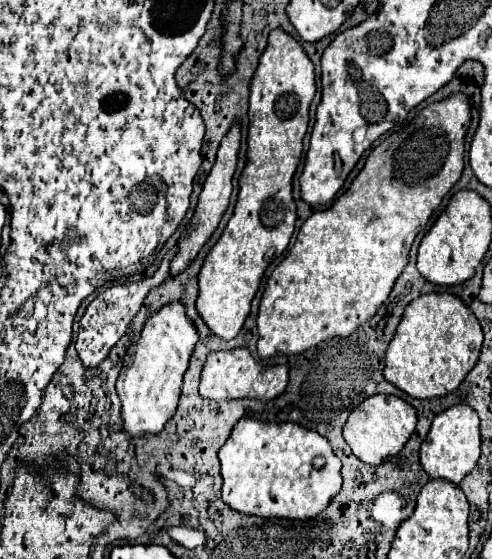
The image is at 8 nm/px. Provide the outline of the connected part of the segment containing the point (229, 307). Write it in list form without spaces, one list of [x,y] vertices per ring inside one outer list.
[[[272,30],[250,84],[248,162],[240,176],[236,208],[198,276],[200,296],[196,308],[208,328],[224,340],[240,332],[264,270],[286,250],[294,232],[296,202],[292,198],[292,178],[302,156],[302,138],[308,130],[308,108],[314,92],[314,64],[300,42],[284,30]]]

